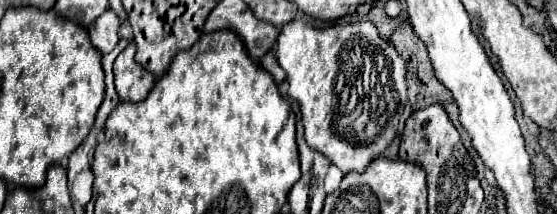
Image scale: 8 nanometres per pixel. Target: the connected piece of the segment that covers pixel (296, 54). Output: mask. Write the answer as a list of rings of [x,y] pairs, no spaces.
[[[293,20],[291,24],[285,24],[277,36],[277,50],[275,50],[277,62],[281,64],[281,68],[287,72],[287,82],[289,82],[289,96],[293,100],[299,102],[301,108],[301,120],[305,126],[305,140],[311,148],[315,148],[317,152],[323,152],[335,166],[339,166],[345,174],[347,172],[363,172],[371,160],[375,160],[395,138],[397,134],[397,126],[399,126],[399,118],[403,114],[403,108],[407,104],[407,84],[405,84],[405,60],[397,54],[395,46],[385,42],[379,34],[377,28],[369,22],[369,20],[361,20],[361,22],[347,22],[347,24],[339,24],[339,26],[329,26],[329,28],[313,28],[301,20]]]

